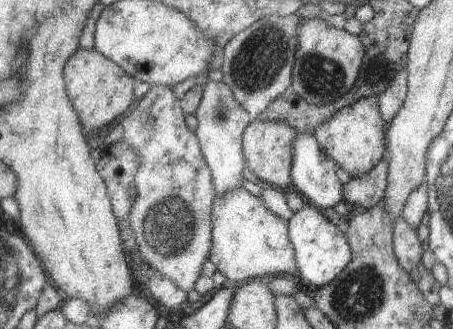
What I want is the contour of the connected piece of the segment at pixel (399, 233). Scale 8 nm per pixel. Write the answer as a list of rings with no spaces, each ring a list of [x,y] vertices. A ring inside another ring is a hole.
[[[398,216],[393,225],[392,249],[394,257],[407,274],[418,267],[420,256],[423,253],[422,243],[416,236],[416,228],[409,226],[403,217]]]

